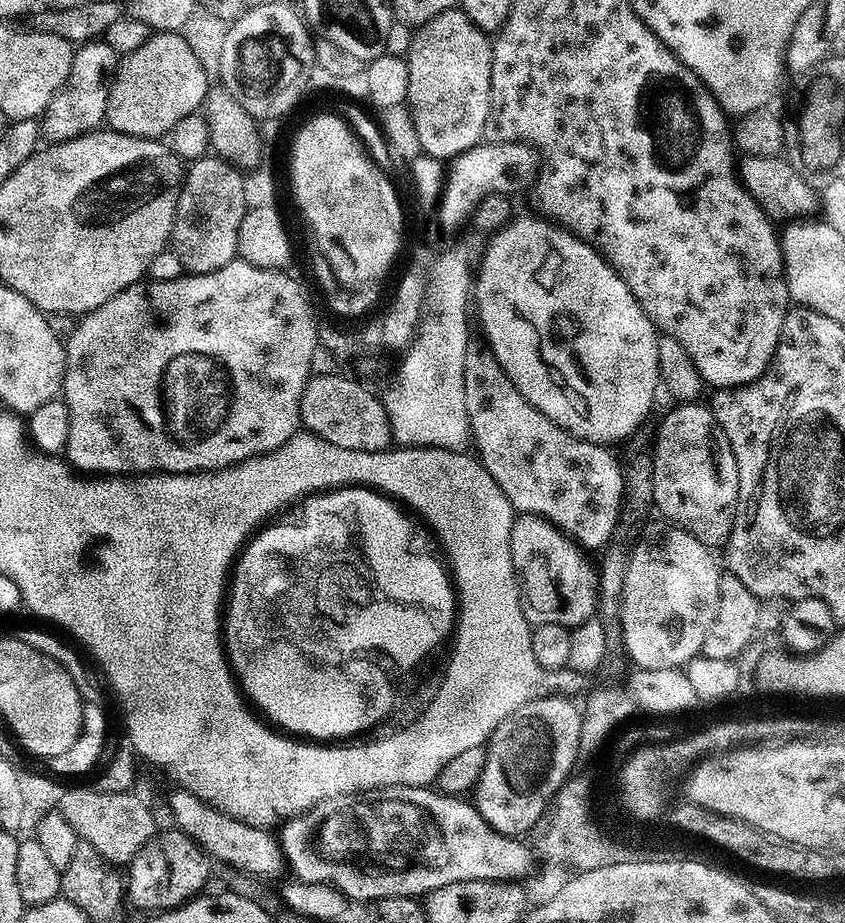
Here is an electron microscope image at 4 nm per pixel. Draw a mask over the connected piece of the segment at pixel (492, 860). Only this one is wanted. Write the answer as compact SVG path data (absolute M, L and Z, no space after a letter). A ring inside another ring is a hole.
M430 790L430 802L436 806L436 818L440 824L440 832L444 840L434 840L436 844L430 848L430 870L416 870L414 880L408 880L404 874L362 874L362 876L344 876L342 864L320 860L314 850L310 850L308 830L310 824L302 824L300 815L293 816L283 825L282 847L284 854L290 854L286 862L294 862L291 875L301 884L325 884L334 882L334 889L343 894L349 901L361 900L367 906L377 901L390 898L427 898L433 892L455 884L473 884L474 882L492 882L504 868L508 860L508 852L504 847L510 844L509 837L495 832L489 824L484 823L482 814L475 803L455 796L442 796L439 791Z

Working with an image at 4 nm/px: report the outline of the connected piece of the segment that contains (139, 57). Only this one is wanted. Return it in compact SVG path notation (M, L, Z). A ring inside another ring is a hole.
M161 35L158 39L149 38L137 52L131 53L121 63L120 71L112 84L112 93L108 103L107 127L122 136L134 136L137 140L159 141L167 137L182 122L182 118L197 115L205 107L210 83L202 63L180 36Z

